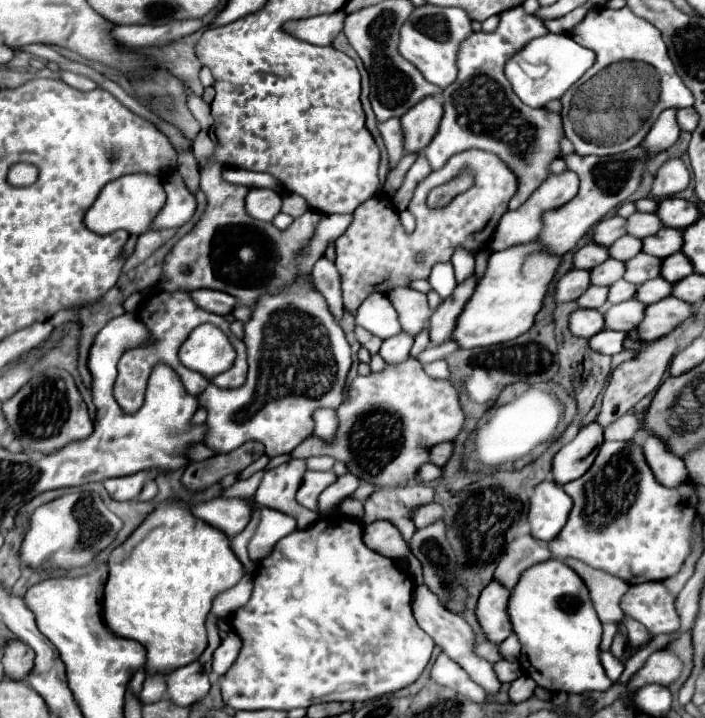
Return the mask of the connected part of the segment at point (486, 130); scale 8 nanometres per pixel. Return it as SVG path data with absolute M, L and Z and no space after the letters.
M515 7L513 11L501 13L501 23L499 23L497 31L493 31L493 33L483 33L483 31L481 33L471 33L461 43L459 53L457 53L459 75L457 75L455 83L451 83L447 89L443 89L443 109L445 109L445 113L443 113L439 131L425 149L425 157L431 163L433 171L441 169L445 165L445 151L483 149L483 151L495 153L519 177L519 191L511 199L511 209L521 207L521 203L525 203L525 199L529 199L529 195L545 181L545 177L549 175L549 163L559 155L559 139L563 135L561 117L555 115L555 113L549 113L547 109L533 109L533 107L523 105L521 99L517 99L517 95L513 93L511 83L507 81L507 77L503 73L503 67L513 53L517 53L531 39L543 37L545 33L549 33L545 23L535 15L525 15L523 7Z

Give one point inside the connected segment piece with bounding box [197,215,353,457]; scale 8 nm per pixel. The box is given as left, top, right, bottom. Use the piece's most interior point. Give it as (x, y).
(298, 356)

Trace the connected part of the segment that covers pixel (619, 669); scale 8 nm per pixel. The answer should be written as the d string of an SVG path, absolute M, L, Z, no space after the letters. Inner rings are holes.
M609 651L601 653L601 665L603 665L605 675L607 675L609 679L619 679L621 673L623 673L623 663L621 663L619 659L615 659Z

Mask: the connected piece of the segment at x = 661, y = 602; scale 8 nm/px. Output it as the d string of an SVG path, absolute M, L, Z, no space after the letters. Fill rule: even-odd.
M657 581L631 585L621 597L623 613L643 623L651 635L673 633L679 629L679 615L673 603L675 597Z

